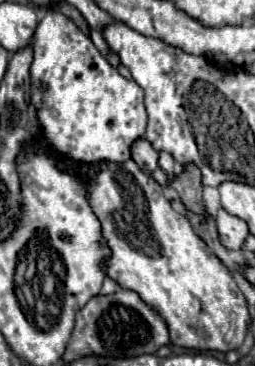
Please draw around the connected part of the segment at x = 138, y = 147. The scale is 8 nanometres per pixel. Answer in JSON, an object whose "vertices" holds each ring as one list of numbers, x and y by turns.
{"vertices":[[137,139,131,147,131,157,133,161,145,171,145,173,153,173,159,165,157,165,157,157,159,153,151,147,151,143,147,139]]}

